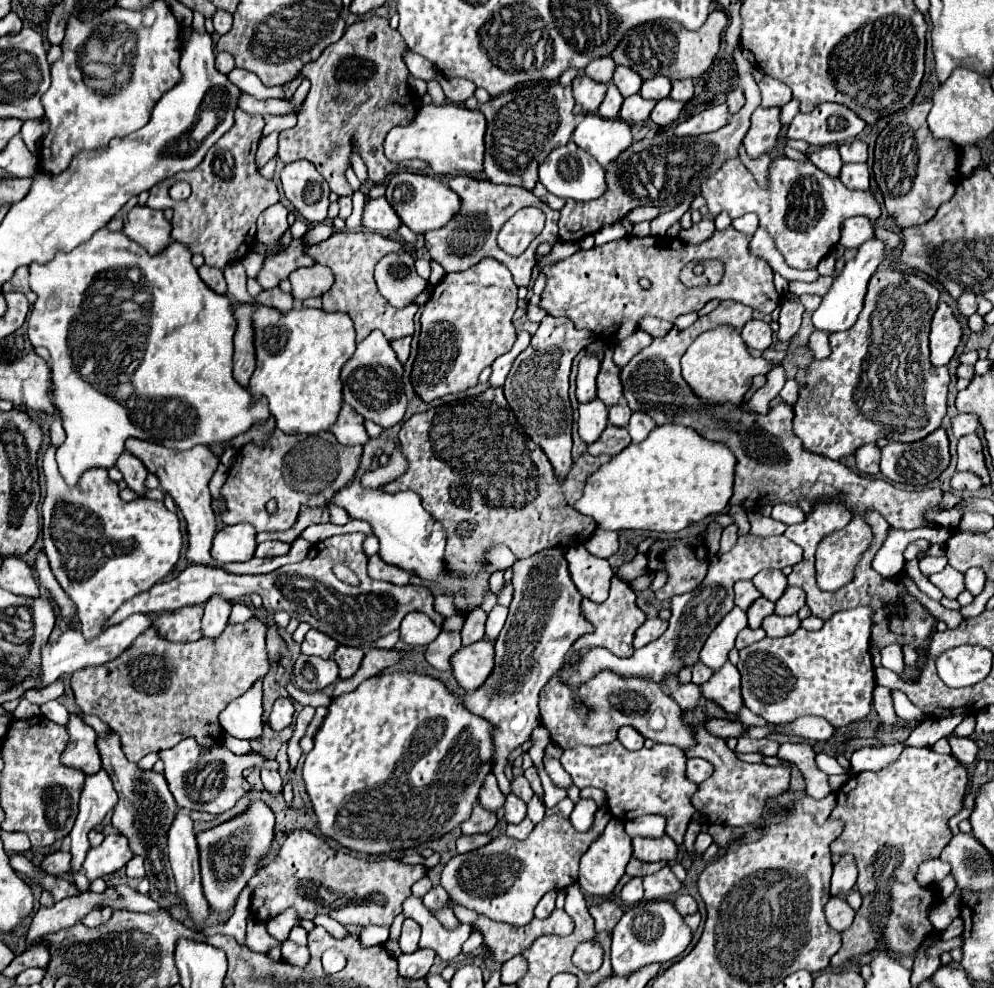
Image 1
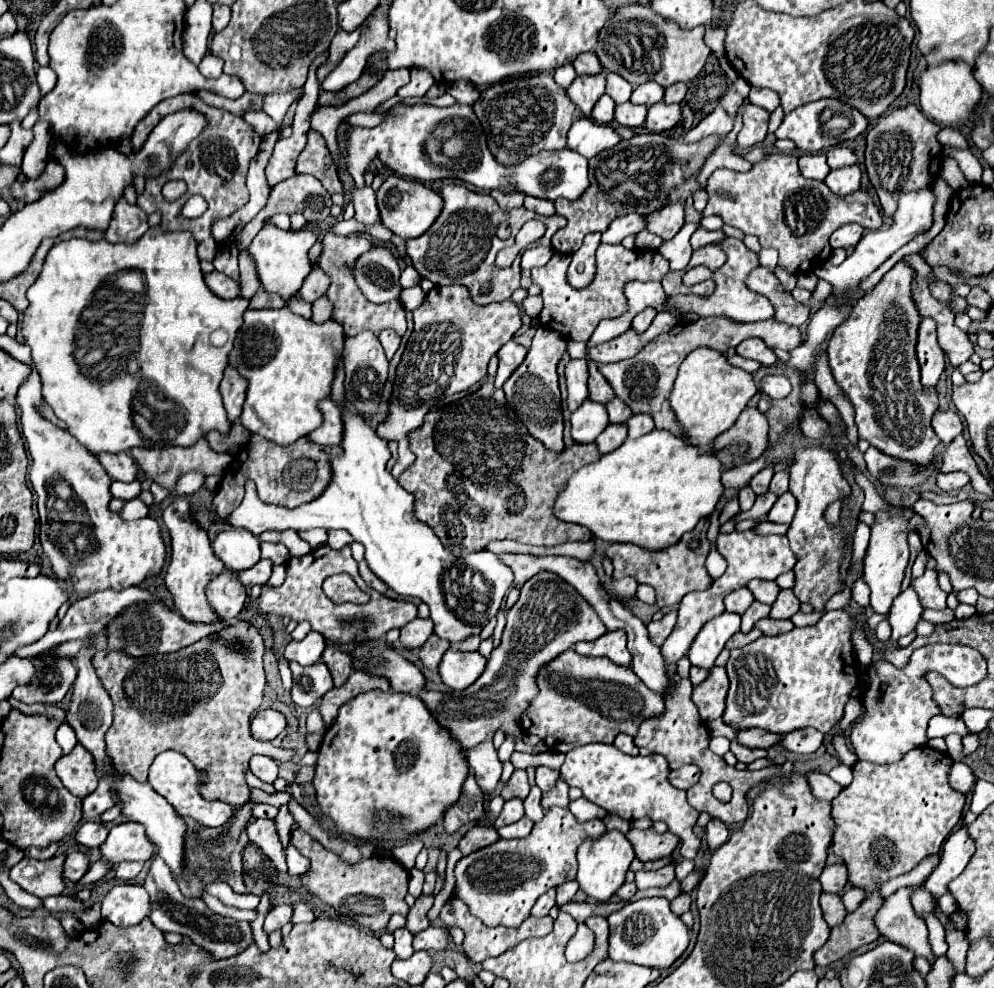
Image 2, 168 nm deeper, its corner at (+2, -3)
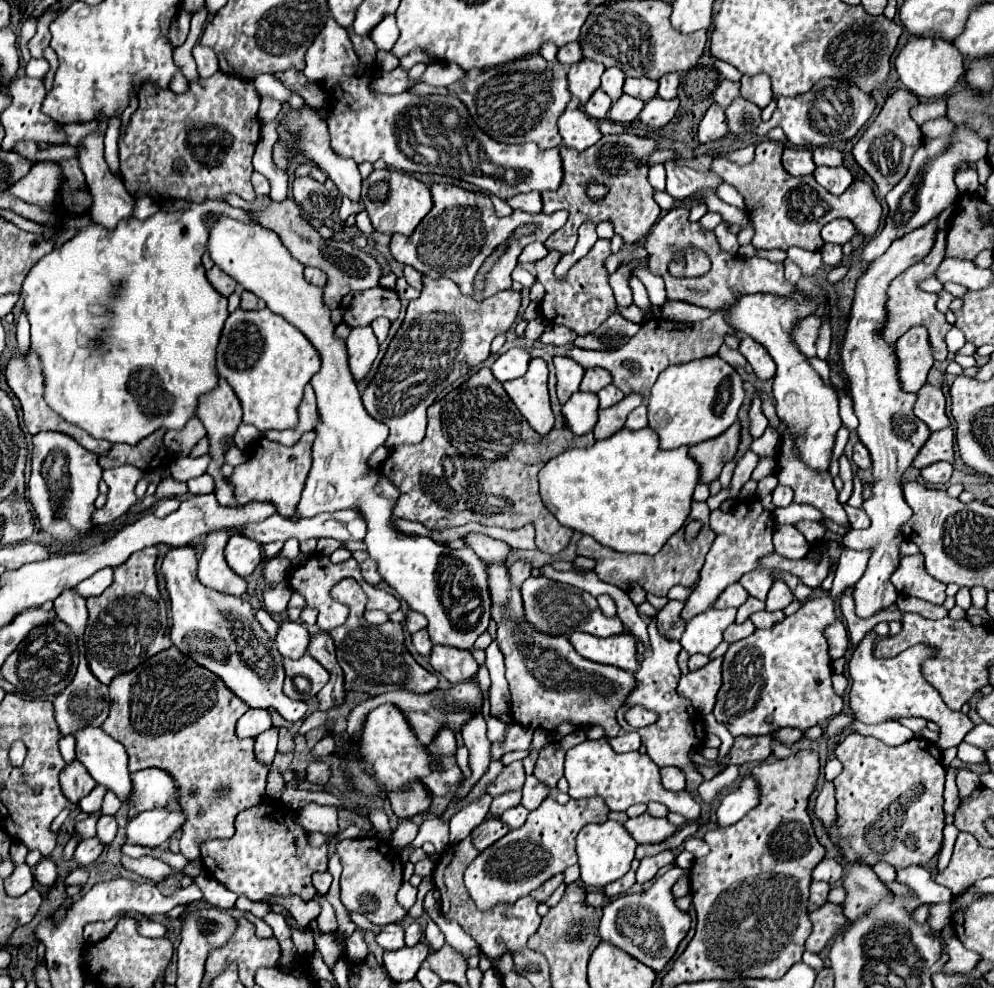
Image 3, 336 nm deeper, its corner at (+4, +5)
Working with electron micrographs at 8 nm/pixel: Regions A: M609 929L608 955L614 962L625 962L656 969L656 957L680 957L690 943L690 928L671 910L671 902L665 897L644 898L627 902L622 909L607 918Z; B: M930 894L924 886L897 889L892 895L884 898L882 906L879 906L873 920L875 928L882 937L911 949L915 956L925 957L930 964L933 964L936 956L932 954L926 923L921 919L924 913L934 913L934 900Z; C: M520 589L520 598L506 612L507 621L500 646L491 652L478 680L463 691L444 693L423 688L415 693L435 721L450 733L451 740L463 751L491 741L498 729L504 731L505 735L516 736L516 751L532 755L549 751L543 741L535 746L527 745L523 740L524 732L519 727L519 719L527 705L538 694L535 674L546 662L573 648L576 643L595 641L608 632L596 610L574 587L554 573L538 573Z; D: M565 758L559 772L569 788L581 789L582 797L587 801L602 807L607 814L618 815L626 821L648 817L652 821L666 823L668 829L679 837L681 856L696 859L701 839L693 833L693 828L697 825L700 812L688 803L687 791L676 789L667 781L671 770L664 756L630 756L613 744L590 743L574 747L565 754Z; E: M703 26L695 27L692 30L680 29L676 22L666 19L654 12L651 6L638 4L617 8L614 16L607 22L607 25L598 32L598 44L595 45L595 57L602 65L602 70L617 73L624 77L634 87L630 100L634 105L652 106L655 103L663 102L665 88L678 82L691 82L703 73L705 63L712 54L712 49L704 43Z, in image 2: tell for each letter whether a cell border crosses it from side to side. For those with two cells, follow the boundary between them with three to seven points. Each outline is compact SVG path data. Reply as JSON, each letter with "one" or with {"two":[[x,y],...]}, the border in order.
{"A":"one","B":{"two":[[912,889],[909,899],[913,909],[920,916]]},"C":"one","D":"one","E":{"two":[[634,87],[647,80],[653,80],[664,88]]}}

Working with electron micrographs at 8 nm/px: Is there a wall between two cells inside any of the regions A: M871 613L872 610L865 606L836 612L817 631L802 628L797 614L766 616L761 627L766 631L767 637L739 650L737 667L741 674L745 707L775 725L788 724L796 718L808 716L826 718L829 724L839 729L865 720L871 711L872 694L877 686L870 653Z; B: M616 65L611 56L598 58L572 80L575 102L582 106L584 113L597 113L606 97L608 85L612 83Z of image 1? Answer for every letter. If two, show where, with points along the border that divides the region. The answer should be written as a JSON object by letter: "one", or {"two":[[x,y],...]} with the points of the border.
{"A":{"two":[[801,627],[798,627],[788,635],[767,637]]},"B":{"two":[[582,72],[594,81],[600,81],[607,85]]}}

